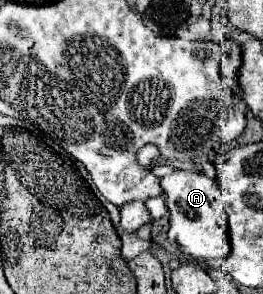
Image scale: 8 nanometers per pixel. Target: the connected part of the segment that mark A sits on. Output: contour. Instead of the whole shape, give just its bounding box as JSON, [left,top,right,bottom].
[161,170,229,258]

